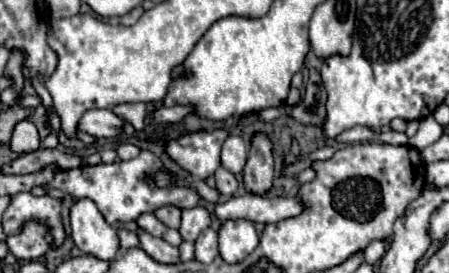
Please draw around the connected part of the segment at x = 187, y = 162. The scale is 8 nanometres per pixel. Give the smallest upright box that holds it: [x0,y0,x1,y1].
[156,129,228,179]

